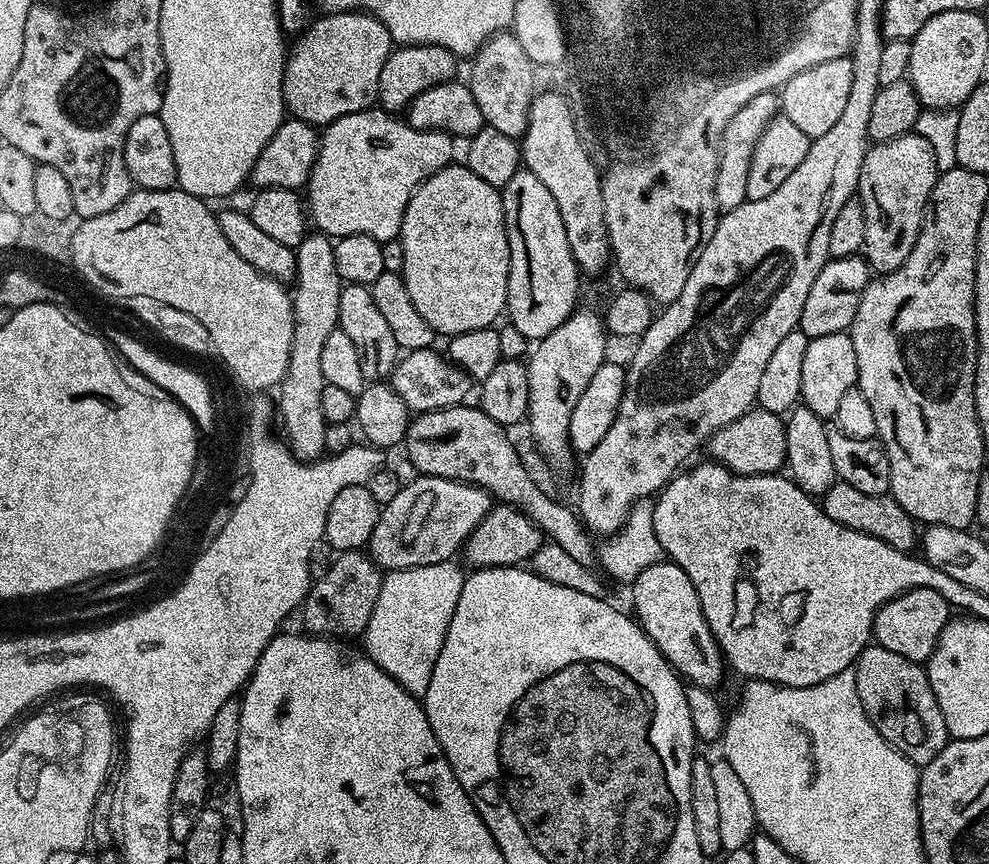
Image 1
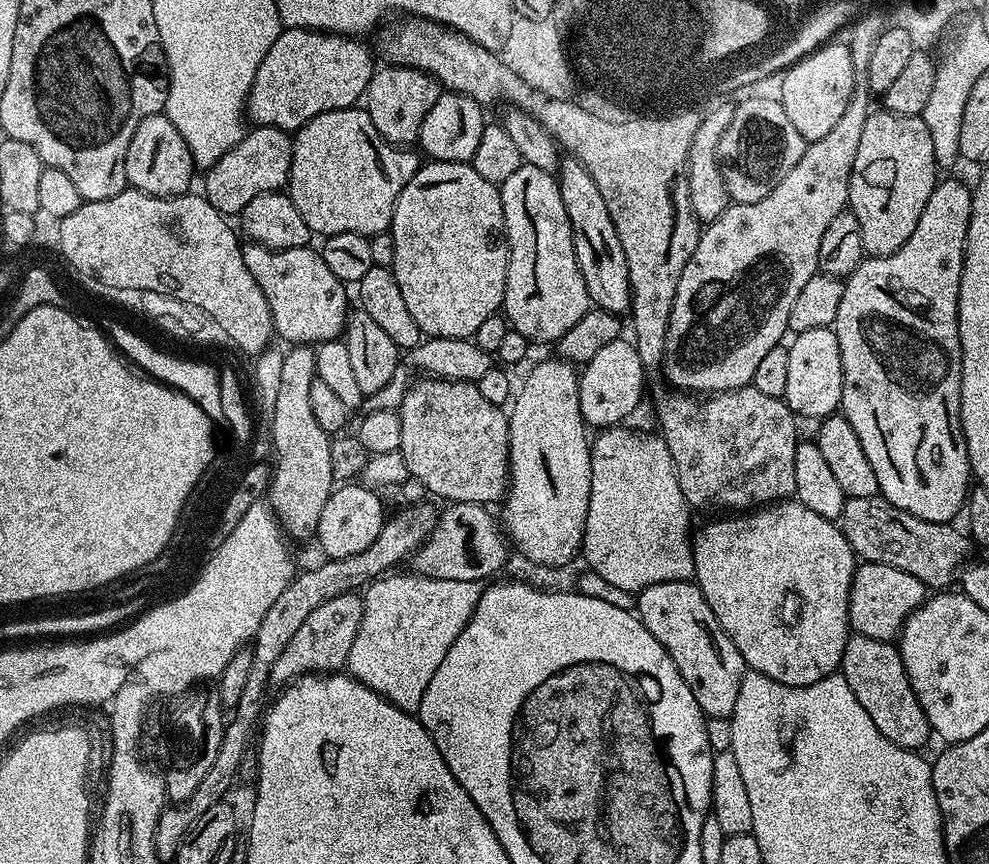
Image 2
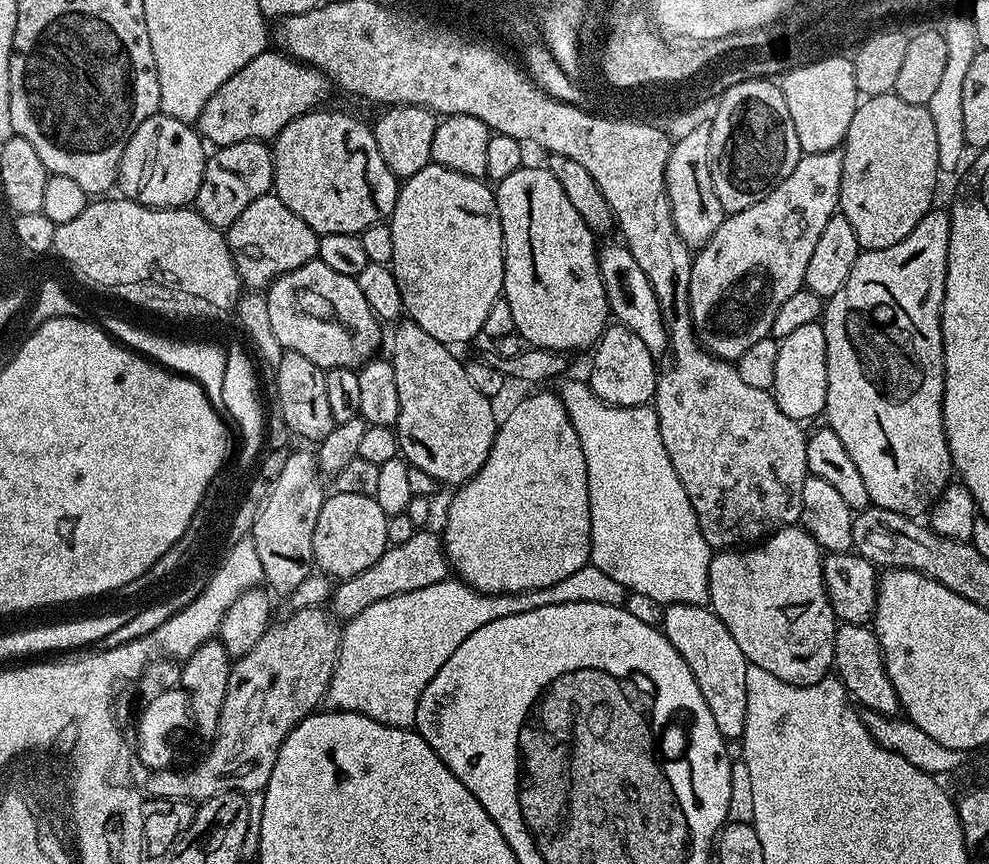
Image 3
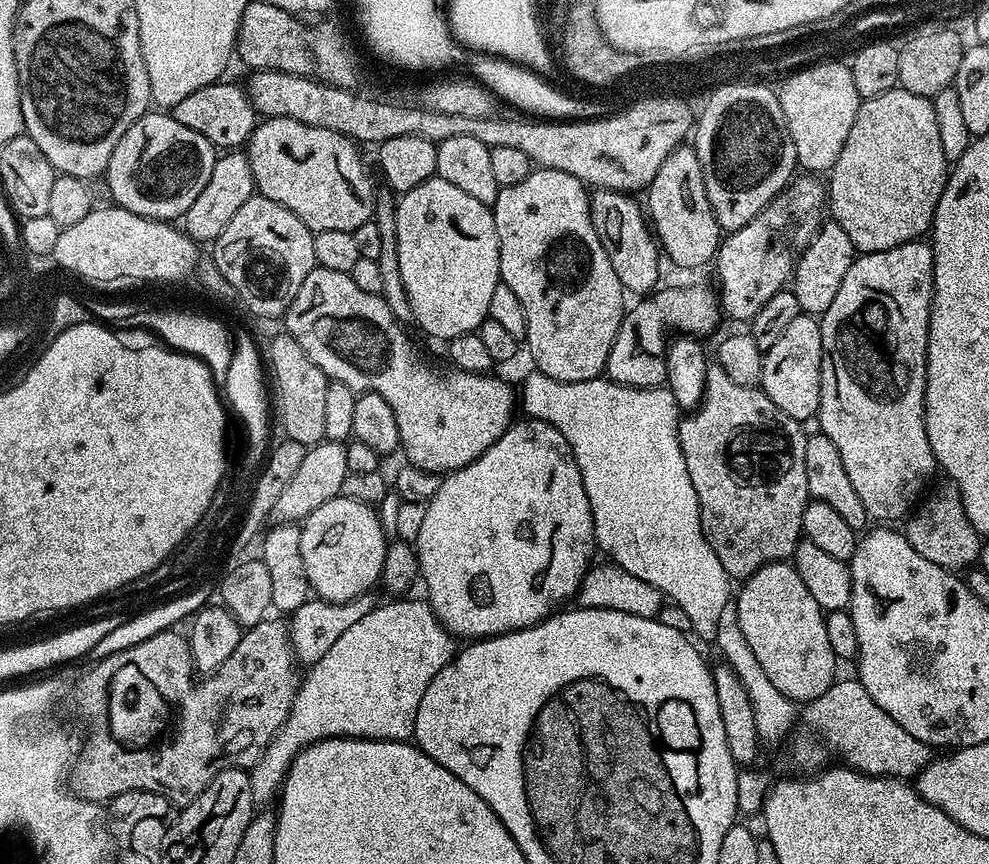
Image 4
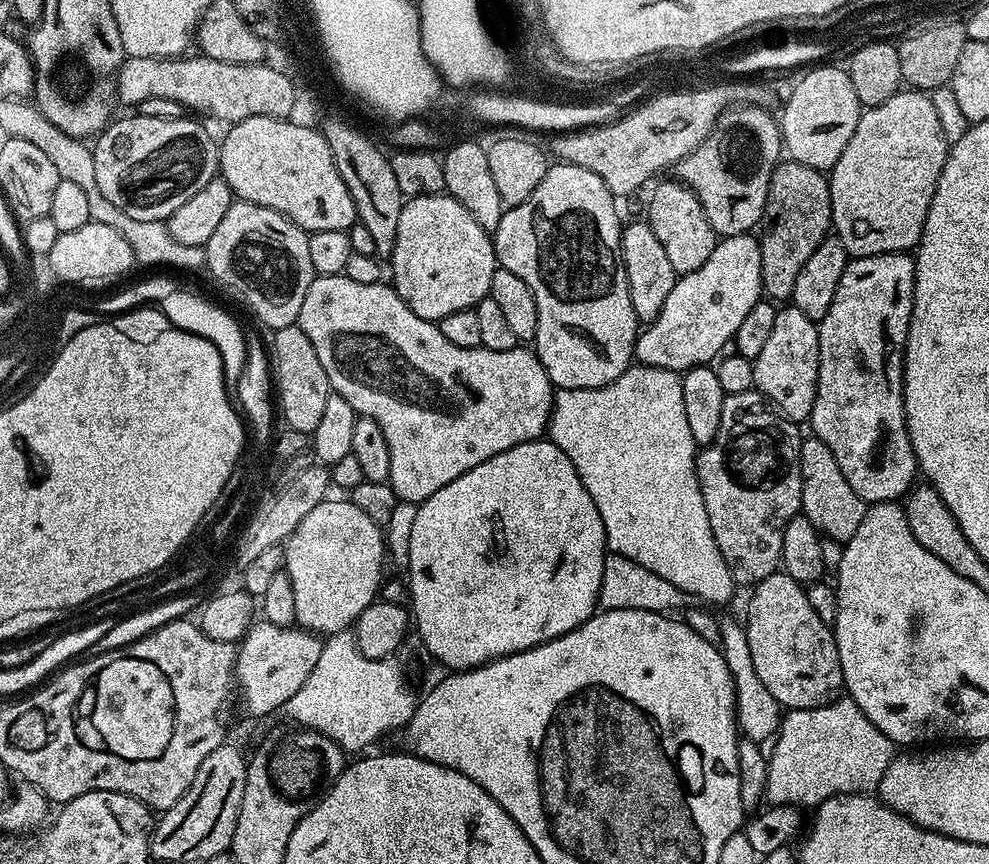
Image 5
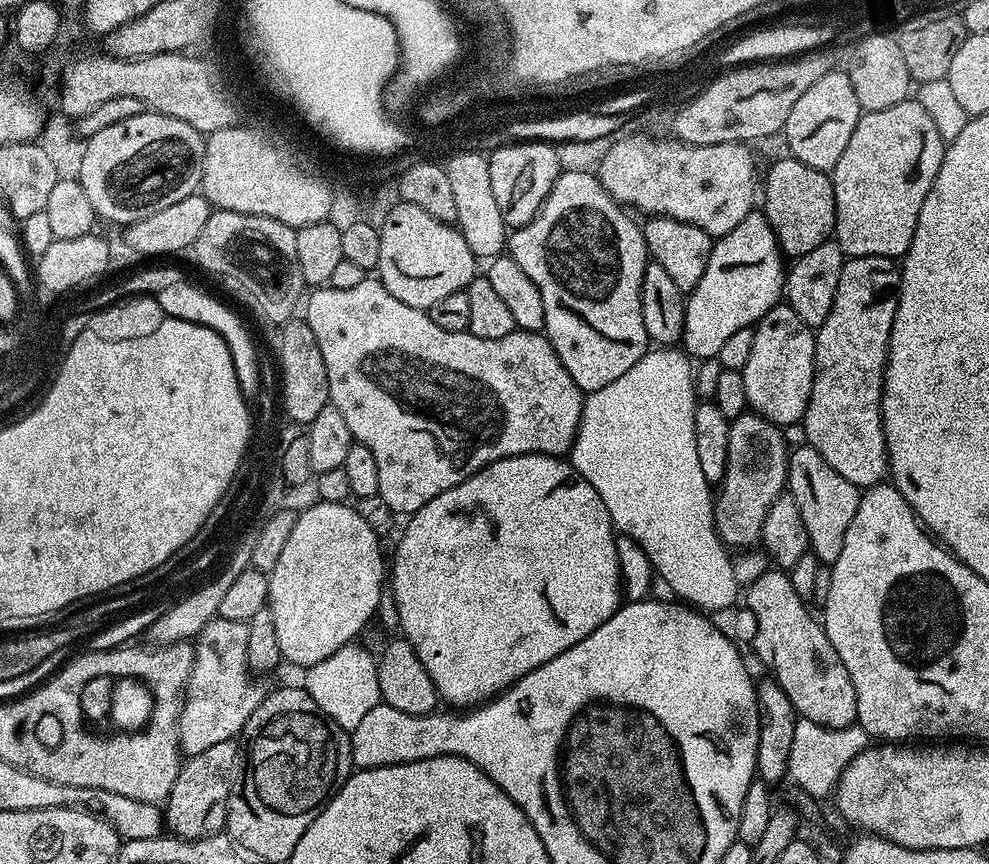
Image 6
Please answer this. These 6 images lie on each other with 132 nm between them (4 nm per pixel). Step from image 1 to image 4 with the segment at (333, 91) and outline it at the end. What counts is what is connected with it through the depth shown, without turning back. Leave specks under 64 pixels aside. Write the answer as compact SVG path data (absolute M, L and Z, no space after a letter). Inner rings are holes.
M224 83L207 84L202 86L202 90L194 90L194 94L174 105L170 114L182 122L182 126L190 126L190 130L202 134L202 138L209 140L218 150L236 150L247 145L252 137L258 123L258 113L241 85L239 88L236 84Z

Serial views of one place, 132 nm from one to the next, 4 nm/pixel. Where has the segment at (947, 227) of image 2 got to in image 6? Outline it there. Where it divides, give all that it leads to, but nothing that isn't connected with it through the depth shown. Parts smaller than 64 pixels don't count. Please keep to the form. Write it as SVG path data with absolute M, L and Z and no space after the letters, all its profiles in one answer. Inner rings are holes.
M854 256L845 259L842 266L842 278L838 278L838 290L834 294L834 306L830 306L830 314L826 314L826 322L822 322L822 326L815 329L816 349L814 350L812 389L802 421L804 436L808 439L805 441L807 447L818 450L818 454L822 454L822 458L826 462L830 462L830 466L834 466L834 470L838 470L838 474L842 474L842 478L846 478L846 482L854 482L854 486L861 490L873 488L875 484L881 483L889 475L888 447L884 437L884 419L880 413L880 399L884 393L884 371L888 365L888 339L890 338L890 330L894 326L894 314L898 310L899 297L900 273L895 259L886 256Z

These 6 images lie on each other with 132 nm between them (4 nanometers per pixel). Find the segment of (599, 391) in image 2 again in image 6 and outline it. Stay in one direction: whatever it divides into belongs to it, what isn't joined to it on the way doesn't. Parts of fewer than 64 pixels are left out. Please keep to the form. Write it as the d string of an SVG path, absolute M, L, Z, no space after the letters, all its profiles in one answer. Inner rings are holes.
M754 210L746 214L746 218L742 218L742 222L734 226L734 230L730 230L730 234L719 237L713 243L706 270L702 273L702 282L698 282L698 286L694 286L694 290L687 293L684 306L683 351L697 361L719 357L726 338L733 336L737 330L753 327L775 304L781 303L785 295L785 279L786 260L770 222L763 211Z

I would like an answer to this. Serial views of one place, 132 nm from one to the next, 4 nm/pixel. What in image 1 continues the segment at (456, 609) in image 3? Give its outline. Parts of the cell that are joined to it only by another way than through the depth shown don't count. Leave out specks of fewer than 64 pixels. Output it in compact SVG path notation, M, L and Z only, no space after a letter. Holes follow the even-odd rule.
M449 559L434 565L385 571L383 577L382 590L378 590L378 602L374 602L374 614L370 614L370 622L362 637L362 648L378 667L386 670L386 674L390 674L390 678L394 678L394 682L401 684L411 696L423 698L430 686L430 674L434 674L434 662L438 662L438 654L442 654L442 642L446 642L466 572Z

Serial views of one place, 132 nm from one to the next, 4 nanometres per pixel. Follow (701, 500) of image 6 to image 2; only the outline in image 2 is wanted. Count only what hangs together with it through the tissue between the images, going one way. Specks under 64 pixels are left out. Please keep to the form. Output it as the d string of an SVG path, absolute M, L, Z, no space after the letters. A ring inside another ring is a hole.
M613 426L597 431L594 439L591 441L592 449L592 477L590 478L590 506L586 514L586 526L584 527L584 546L582 549L583 559L588 559L587 567L591 571L597 572L602 578L606 578L606 582L611 582L613 586L619 586L622 590L638 594L644 588L654 586L658 582L678 582L679 580L692 580L696 574L694 566L694 547L693 537L688 536L688 515L690 509L684 500L682 490L678 486L678 478L676 471L672 465L670 458L670 450L666 446L666 442L656 434L647 436L644 432L631 432L628 426Z

